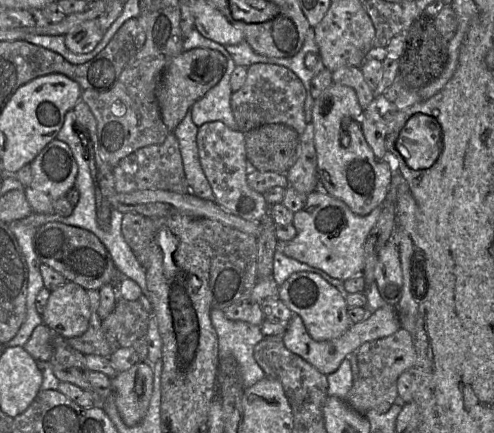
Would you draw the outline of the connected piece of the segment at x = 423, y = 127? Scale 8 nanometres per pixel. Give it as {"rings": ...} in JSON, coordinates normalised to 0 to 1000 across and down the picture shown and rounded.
{"rings":[[[836,266],[818,289],[802,342],[824,383],[862,393],[889,365],[897,335],[897,298],[889,279],[868,266]]]}

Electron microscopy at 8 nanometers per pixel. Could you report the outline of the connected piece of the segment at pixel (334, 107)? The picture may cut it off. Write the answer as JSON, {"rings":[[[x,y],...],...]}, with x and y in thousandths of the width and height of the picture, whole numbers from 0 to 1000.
{"rings":[[[672,192],[632,249],[636,335],[650,436],[694,464],[721,497],[739,499],[779,467],[789,436],[798,376],[765,367],[733,305],[733,259],[721,212],[706,199]]]}

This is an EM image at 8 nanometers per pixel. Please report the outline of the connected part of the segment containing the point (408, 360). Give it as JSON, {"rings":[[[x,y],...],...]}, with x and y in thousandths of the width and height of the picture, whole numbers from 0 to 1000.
{"rings":[[[810,758],[802,769],[757,788],[741,790],[719,813],[725,841],[725,868],[704,905],[698,928],[731,958],[745,949],[781,954],[806,915],[804,882],[810,866],[834,852],[842,836],[842,815],[834,774]]]}

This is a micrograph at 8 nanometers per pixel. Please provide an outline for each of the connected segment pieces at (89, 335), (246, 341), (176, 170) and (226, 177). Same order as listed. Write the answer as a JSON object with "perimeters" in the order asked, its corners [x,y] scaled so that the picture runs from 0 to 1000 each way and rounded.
{"perimeters":[[[[176,670],[182,737],[176,762],[162,776],[136,783],[138,794],[170,820],[190,818],[221,824],[229,801],[215,788],[204,762],[206,737],[198,727],[202,681],[198,670]]],[[[427,714],[425,734],[441,776],[441,829],[476,829],[492,896],[532,875],[538,864],[514,827],[514,801],[536,781],[526,753],[464,739],[443,714]]],[[[342,305],[328,333],[302,335],[267,351],[229,388],[231,434],[237,446],[281,439],[336,439],[364,448],[383,446],[360,321]]],[[[447,279],[419,282],[399,303],[399,339],[409,393],[429,434],[433,464],[466,494],[500,510],[526,510],[543,490],[534,448],[500,425],[496,309],[470,300]]]]}

